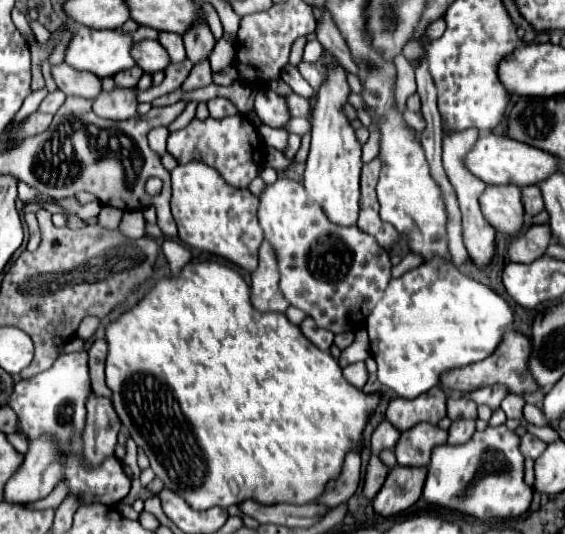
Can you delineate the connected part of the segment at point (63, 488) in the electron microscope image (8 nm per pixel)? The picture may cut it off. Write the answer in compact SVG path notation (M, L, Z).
M63 480L47 498L43 498L43 500L39 500L39 502L33 502L33 504L29 504L29 506L35 506L35 508L57 508L61 502L63 502L63 498L67 496L67 492L69 492L69 486L67 486L67 482Z

